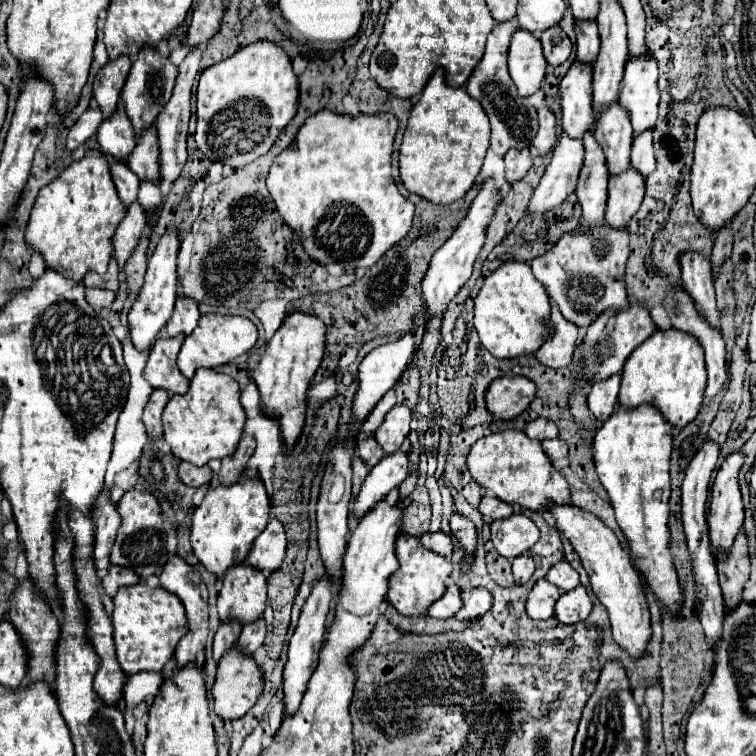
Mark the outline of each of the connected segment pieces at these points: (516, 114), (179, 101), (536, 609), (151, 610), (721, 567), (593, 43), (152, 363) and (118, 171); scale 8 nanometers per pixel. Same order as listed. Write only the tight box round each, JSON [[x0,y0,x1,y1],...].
[[466,19,538,157],[156,49,202,203],[526,579,560,621],[112,583,188,675],[718,531,750,611],[576,21,600,61],[144,335,188,393],[110,161,140,207]]

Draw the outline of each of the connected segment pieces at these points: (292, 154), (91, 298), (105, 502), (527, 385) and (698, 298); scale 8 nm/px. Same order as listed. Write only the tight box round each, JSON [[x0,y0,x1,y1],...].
[[268,111,414,271],[86,289,116,311],[94,491,120,571],[486,377,536,419],[680,251,720,327]]

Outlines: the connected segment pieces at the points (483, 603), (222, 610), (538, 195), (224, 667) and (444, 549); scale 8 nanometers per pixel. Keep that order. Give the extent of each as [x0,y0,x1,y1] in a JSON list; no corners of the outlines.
[[456,587,492,621],[218,565,266,625],[528,133,584,213],[212,649,264,721],[422,531,454,557]]

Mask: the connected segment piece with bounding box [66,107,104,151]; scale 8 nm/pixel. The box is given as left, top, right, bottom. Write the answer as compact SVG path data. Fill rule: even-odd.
M88 109L68 131L68 141L66 141L66 147L68 151L74 151L76 147L80 147L88 137L92 137L98 129L98 125L102 123L104 115L100 109Z

